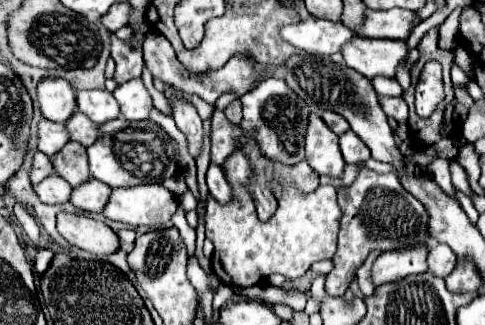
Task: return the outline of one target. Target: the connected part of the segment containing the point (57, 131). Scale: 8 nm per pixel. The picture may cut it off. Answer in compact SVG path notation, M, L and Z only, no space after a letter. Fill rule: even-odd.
M41 120L39 128L37 128L37 134L39 134L37 150L47 154L47 156L53 156L55 152L59 152L69 142L69 134L67 134L65 126L57 124L57 122Z

